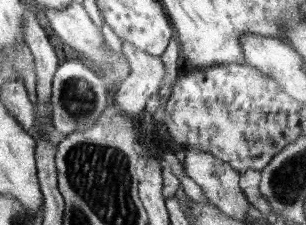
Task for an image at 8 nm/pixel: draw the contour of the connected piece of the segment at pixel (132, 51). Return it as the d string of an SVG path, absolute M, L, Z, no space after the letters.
M123 41L122 53L131 67L127 78L118 82L111 96L114 107L122 113L136 115L146 108L146 101L164 85L164 64L159 57L139 50L131 43Z

